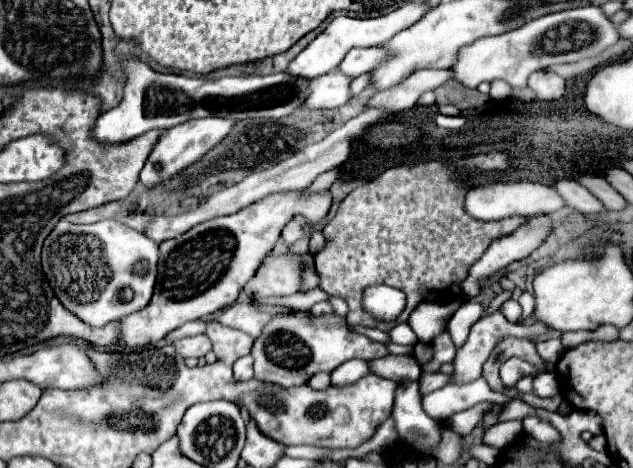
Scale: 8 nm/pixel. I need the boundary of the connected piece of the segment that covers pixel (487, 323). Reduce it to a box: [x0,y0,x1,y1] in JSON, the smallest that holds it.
[450,309,548,385]

